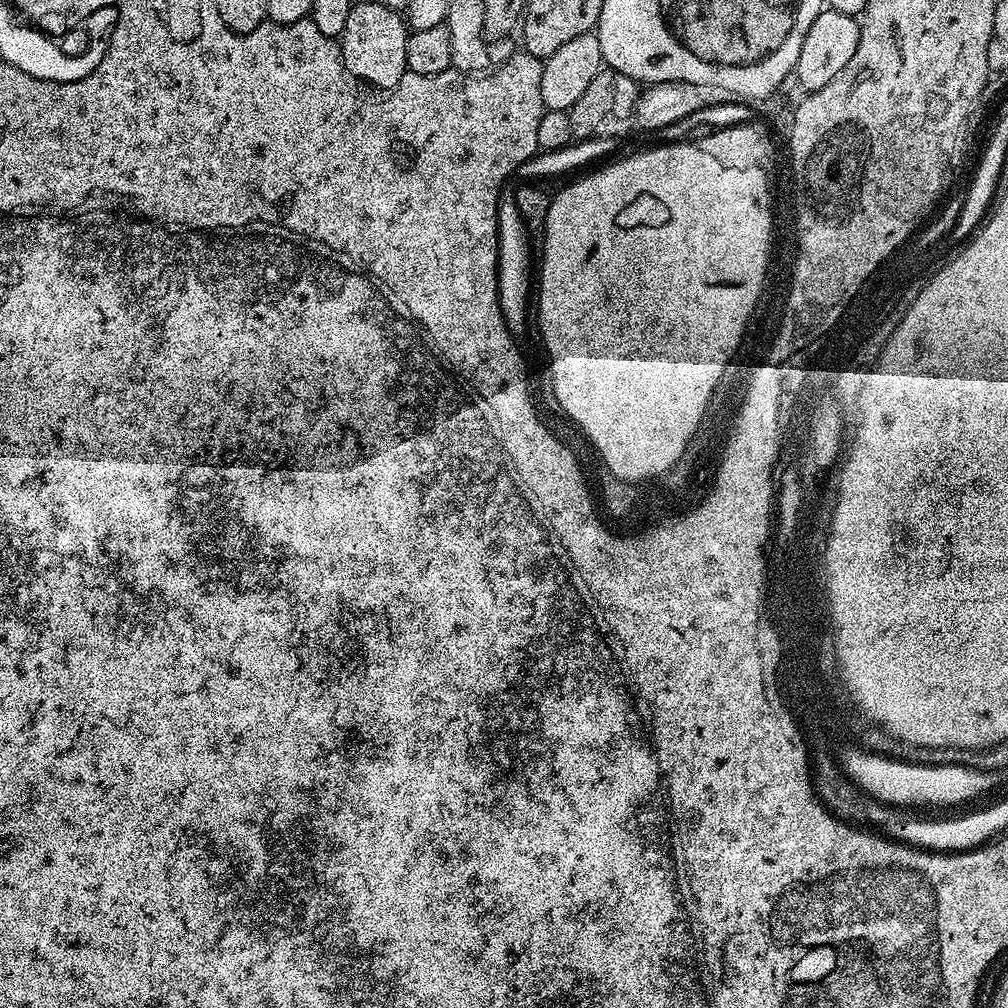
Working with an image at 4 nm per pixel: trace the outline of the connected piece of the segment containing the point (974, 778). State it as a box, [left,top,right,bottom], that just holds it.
[842,750,1001,808]

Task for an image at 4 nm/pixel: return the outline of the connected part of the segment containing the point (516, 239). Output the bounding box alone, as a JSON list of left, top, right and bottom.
[496,183,532,336]

